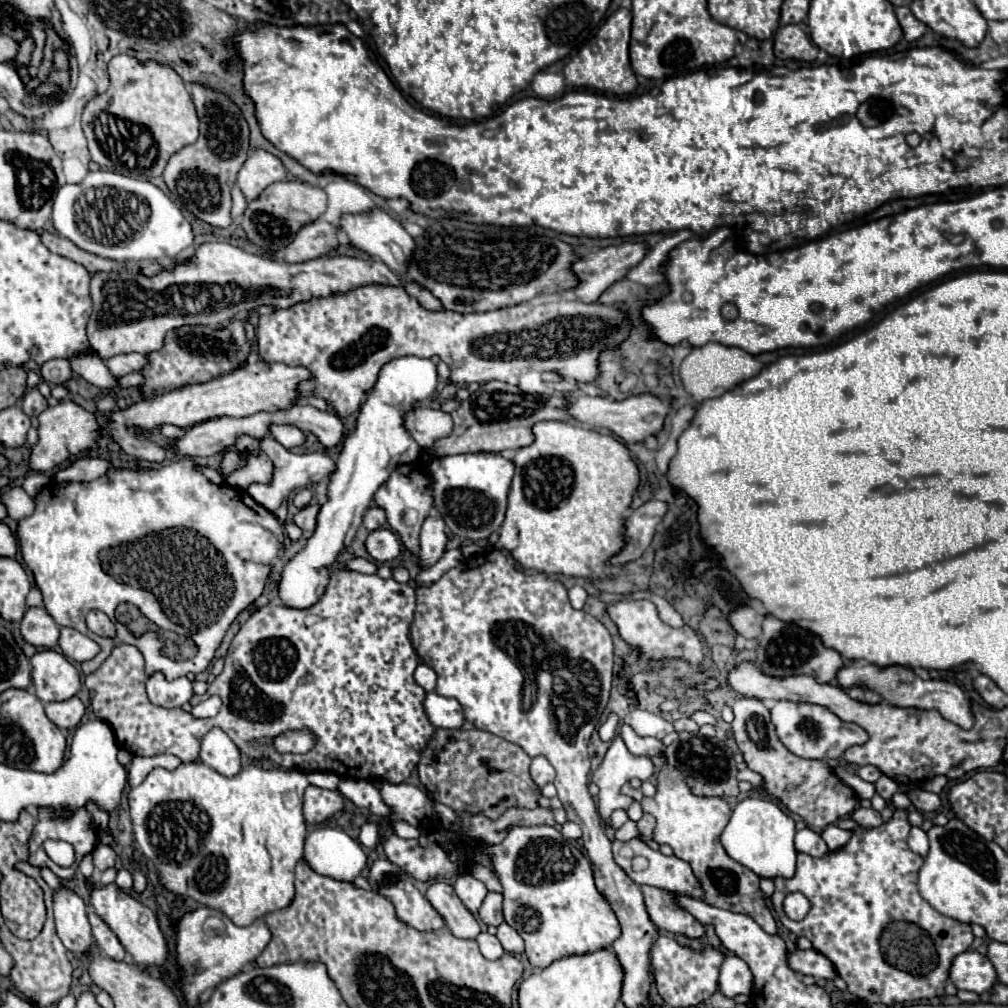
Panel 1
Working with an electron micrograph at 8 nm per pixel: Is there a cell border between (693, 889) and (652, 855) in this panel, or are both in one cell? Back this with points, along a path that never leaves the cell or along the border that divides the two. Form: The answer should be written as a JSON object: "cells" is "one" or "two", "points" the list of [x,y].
{"cells":"one","points":[[671,881]]}

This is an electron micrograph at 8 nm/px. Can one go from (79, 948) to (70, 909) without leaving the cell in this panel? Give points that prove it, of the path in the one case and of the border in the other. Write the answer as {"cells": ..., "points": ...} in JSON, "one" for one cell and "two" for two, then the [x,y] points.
{"cells":"one","points":[[86,937],[74,929],[68,914]]}

